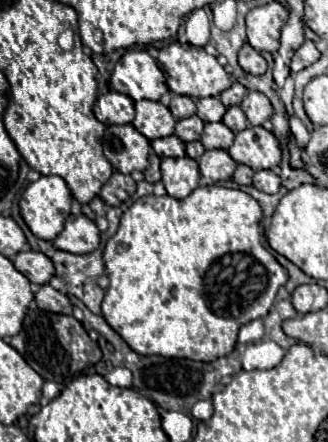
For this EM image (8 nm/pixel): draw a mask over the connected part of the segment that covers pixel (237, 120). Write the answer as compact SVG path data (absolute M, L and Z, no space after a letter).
M229 107L227 113L223 115L223 123L233 131L233 133L239 133L243 129L247 129L247 117L245 113L241 111L241 107Z

